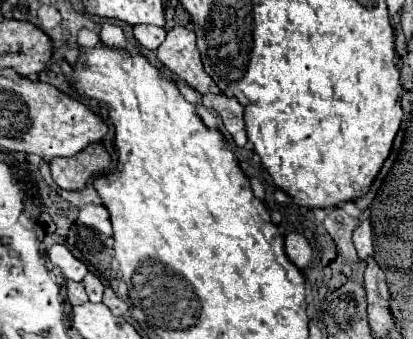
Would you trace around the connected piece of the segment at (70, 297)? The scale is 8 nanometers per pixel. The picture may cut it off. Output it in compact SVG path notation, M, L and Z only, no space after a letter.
M67 283L67 301L75 307L75 305L81 305L87 301L87 295L85 295L85 289L81 283Z

